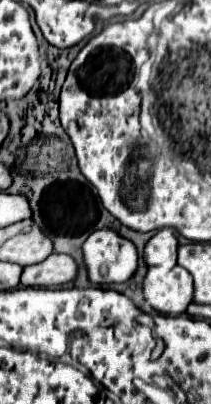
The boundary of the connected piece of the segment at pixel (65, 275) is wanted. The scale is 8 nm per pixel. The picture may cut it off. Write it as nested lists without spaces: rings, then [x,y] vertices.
[[[53,253],[43,263],[23,269],[21,285],[25,287],[55,287],[75,281],[79,273],[77,261],[67,253]]]

